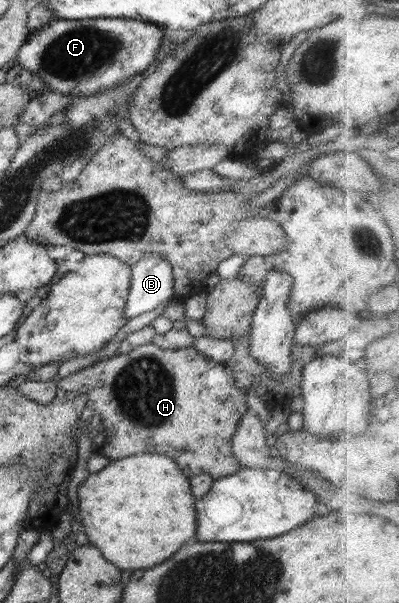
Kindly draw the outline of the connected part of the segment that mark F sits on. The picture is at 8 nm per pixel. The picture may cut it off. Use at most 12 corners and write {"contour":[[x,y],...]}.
{"contour":[[132,19],[51,20],[19,66],[95,96],[153,63],[165,37]]}

